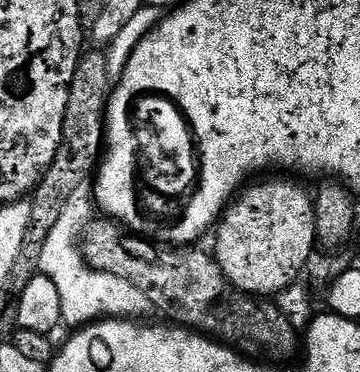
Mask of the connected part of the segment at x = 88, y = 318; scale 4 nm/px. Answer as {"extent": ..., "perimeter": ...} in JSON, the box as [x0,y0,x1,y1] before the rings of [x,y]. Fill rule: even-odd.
{"extent":[38,192,152,327],"perimeter":[[[89,192],[72,195],[69,203],[60,211],[60,219],[56,219],[56,227],[52,227],[40,251],[38,268],[41,276],[50,277],[60,291],[62,325],[66,327],[85,327],[103,319],[142,319],[152,309],[148,295],[140,291],[140,287],[132,287],[132,283],[120,275],[105,273],[87,265],[80,248],[80,238],[95,217],[96,205]]]}

